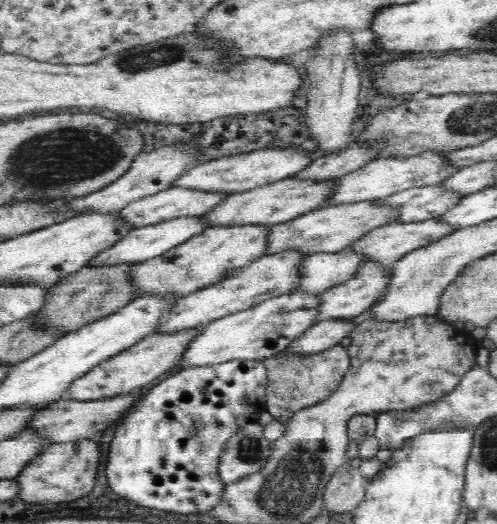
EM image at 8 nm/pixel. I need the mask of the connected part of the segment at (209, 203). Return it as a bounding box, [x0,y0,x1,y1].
[123,187,230,228]

